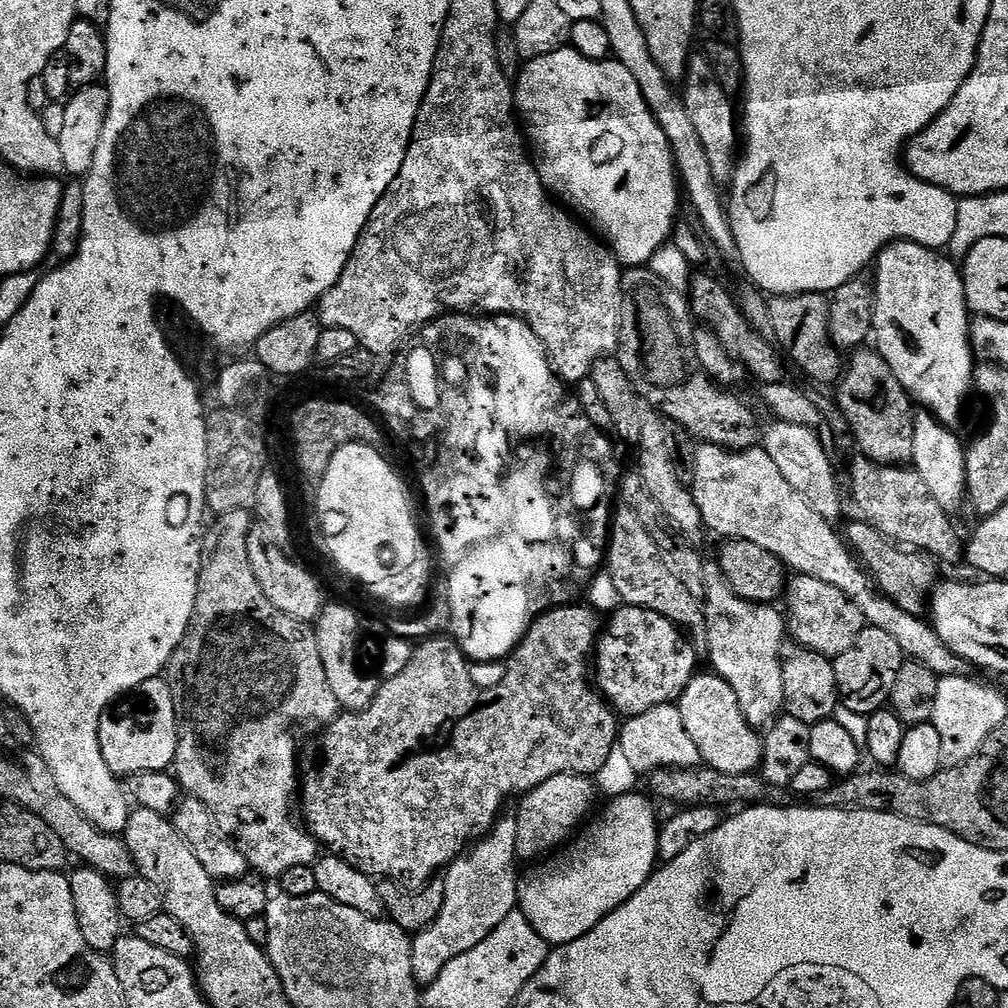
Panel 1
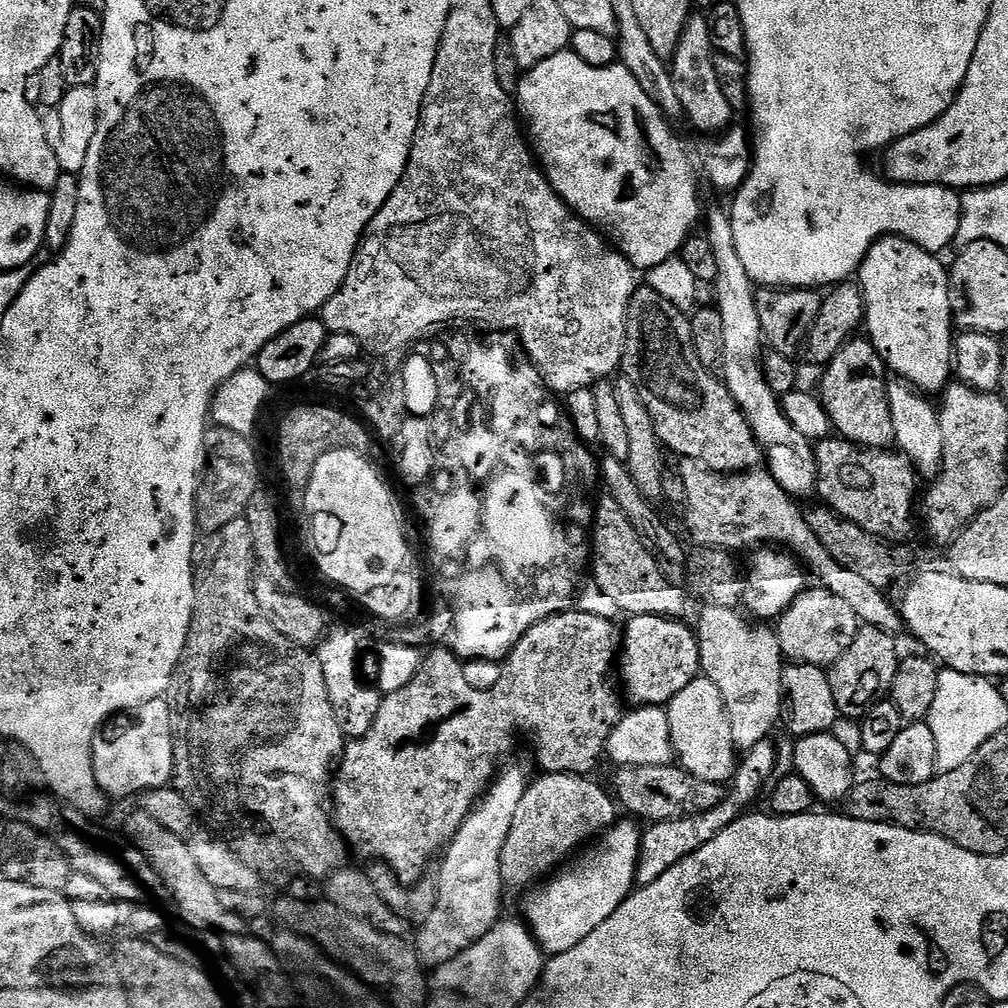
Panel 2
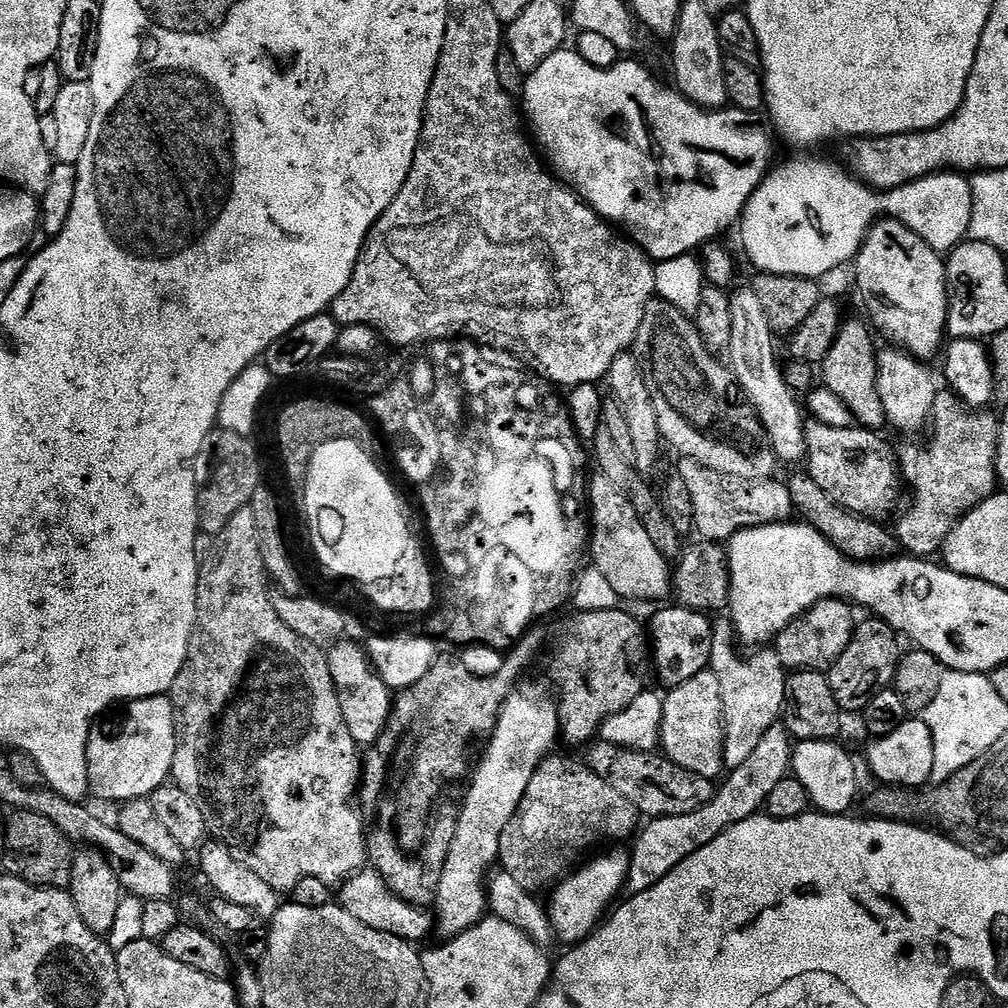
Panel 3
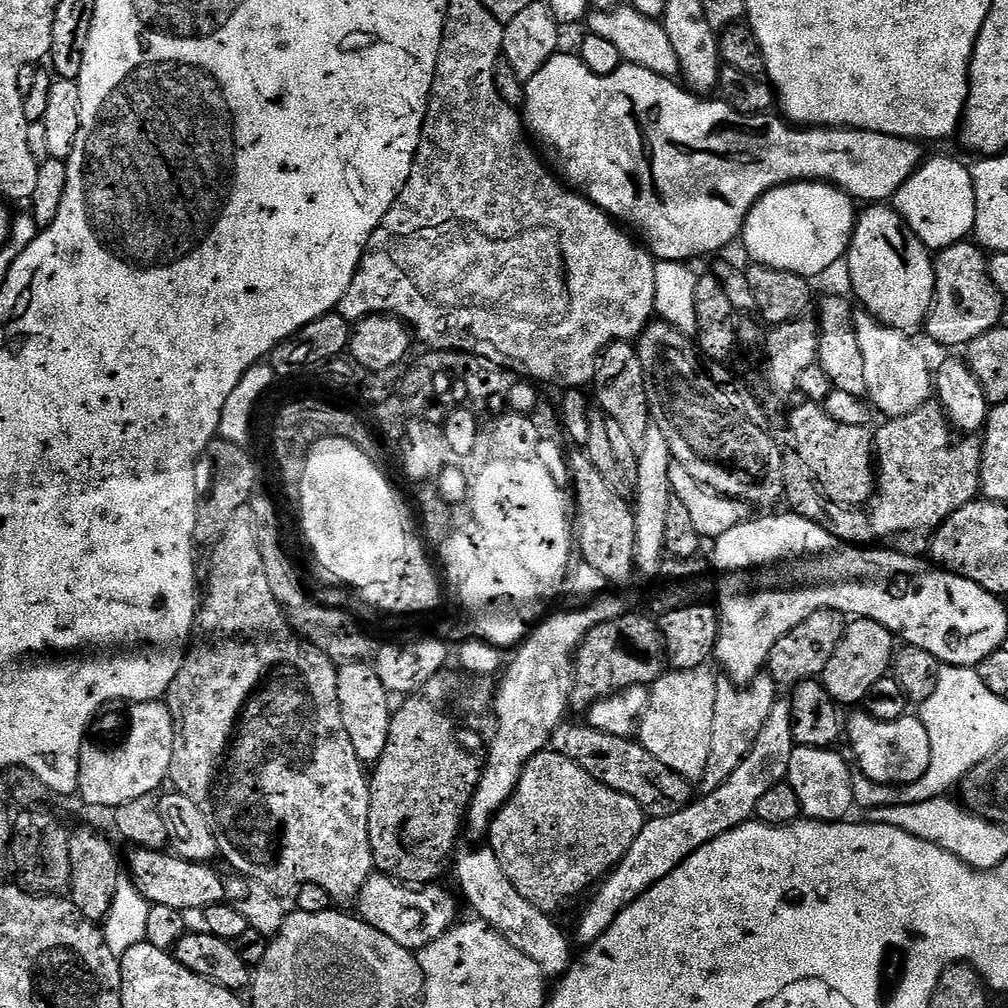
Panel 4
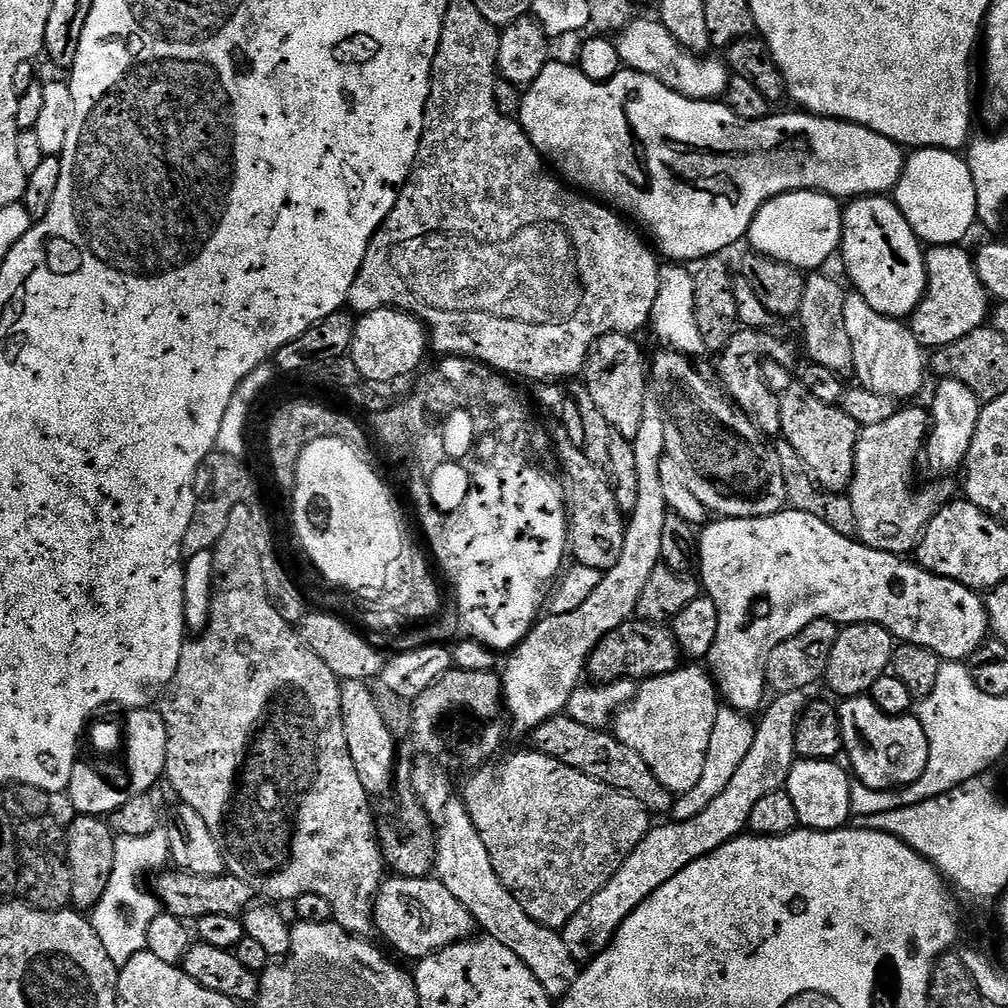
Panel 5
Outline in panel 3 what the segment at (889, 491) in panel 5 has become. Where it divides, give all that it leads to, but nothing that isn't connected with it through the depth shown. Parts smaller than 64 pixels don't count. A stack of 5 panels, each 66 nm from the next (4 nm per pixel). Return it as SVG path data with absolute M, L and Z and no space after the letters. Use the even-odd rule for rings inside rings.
M951 390L937 391L928 445L904 444L898 448L903 483L912 487L912 509L901 514L894 535L909 557L935 557L956 523L997 491L996 447L1000 421L990 413L965 406Z

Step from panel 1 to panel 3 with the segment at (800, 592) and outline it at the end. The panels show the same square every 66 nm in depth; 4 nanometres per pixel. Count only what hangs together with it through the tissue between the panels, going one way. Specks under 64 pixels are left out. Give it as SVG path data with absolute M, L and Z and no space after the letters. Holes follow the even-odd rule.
M820 600L813 608L808 608L796 620L790 621L786 630L782 630L776 635L774 650L782 666L786 670L827 670L832 663L850 646L852 633L856 631L858 623L857 617L852 617L853 605L847 600Z

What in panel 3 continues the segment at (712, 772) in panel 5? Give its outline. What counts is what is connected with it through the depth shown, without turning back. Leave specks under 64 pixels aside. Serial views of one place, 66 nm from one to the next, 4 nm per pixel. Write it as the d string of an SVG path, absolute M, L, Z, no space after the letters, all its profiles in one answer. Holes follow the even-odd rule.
M720 619L712 625L710 670L718 678L722 700L724 768L731 770L742 766L742 762L750 758L758 742L762 742L762 734L766 734L766 730L773 728L781 719L788 676L775 650L756 650L753 656L740 656L741 649L731 619Z

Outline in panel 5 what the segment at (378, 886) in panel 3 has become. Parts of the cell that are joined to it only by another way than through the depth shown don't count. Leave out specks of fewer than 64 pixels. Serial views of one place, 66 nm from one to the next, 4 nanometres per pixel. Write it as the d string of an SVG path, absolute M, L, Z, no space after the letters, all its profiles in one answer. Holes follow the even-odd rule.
M389 875L376 895L372 922L375 931L384 935L385 942L389 944L387 947L393 953L401 952L411 962L425 960L435 952L469 939L478 928L470 910L466 910L450 890L446 890L439 878L431 875Z

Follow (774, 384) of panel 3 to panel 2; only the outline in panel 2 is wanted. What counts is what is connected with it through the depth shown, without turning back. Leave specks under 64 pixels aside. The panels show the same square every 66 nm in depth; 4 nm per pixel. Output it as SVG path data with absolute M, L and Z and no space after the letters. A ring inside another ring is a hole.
M716 208L709 216L707 213L706 224L707 220L706 235L711 248L714 249L714 258L718 261L714 307L722 314L722 338L726 345L722 379L754 430L756 441L766 457L767 471L779 480L780 485L793 498L808 496L817 491L820 482L816 450L813 441L808 440L806 434L785 414L781 397L777 396L764 375L762 353L765 351L766 341L762 322L758 322L757 285L750 278L750 274L746 274L742 258L738 258L738 246L734 246L734 226L729 209Z

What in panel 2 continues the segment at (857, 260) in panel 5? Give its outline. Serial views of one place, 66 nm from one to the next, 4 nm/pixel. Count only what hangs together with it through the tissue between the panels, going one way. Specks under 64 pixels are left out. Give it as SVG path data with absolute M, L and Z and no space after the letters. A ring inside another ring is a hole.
M884 236L874 242L858 269L858 283L864 293L867 339L880 351L893 373L898 372L903 381L924 394L943 393L954 376L952 286L949 269L940 259L905 236Z

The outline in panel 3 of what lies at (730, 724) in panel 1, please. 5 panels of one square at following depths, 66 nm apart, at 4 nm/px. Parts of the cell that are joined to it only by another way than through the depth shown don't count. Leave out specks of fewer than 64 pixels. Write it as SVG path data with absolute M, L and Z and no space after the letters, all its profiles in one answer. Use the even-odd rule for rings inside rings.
M705 670L694 674L686 682L675 685L671 689L669 696L663 697L664 709L662 710L662 722L660 723L659 747L663 755L667 756L678 766L690 770L699 776L716 778L721 775L724 768L724 721L722 712L722 700L720 698L720 687L718 678L711 670Z

